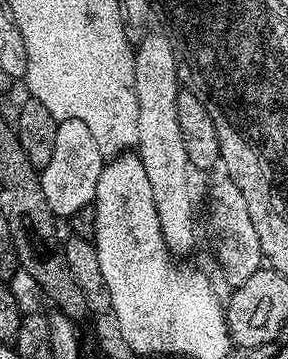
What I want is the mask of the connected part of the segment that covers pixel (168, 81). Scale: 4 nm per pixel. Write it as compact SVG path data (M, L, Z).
M147 33L136 44L133 53L135 65L135 97L139 101L139 137L135 154L141 158L155 197L159 213L159 229L163 229L165 244L170 251L180 253L193 247L193 175L195 168L187 161L187 148L183 145L183 132L179 130L177 108L177 52L168 34Z

